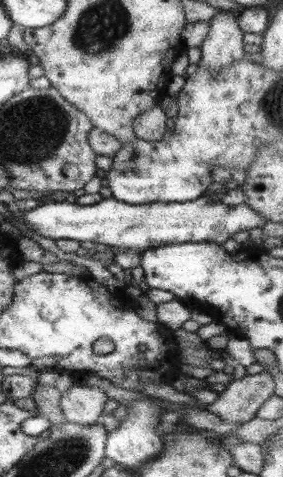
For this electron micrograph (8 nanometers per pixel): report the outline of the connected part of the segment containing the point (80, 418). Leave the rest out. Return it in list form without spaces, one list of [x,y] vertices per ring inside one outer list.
[[[75,383],[62,393],[60,406],[64,419],[79,425],[89,426],[101,422],[103,408],[108,397],[101,388]]]

